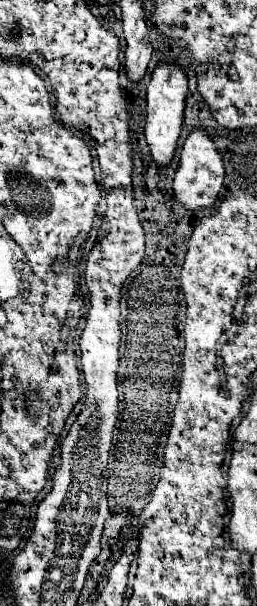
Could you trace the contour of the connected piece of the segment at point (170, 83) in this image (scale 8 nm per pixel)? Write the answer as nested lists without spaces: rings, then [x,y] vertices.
[[[159,64],[151,74],[147,86],[147,122],[145,122],[145,142],[149,144],[151,158],[157,166],[169,166],[175,154],[175,146],[183,126],[183,110],[187,96],[187,76],[175,64]]]

